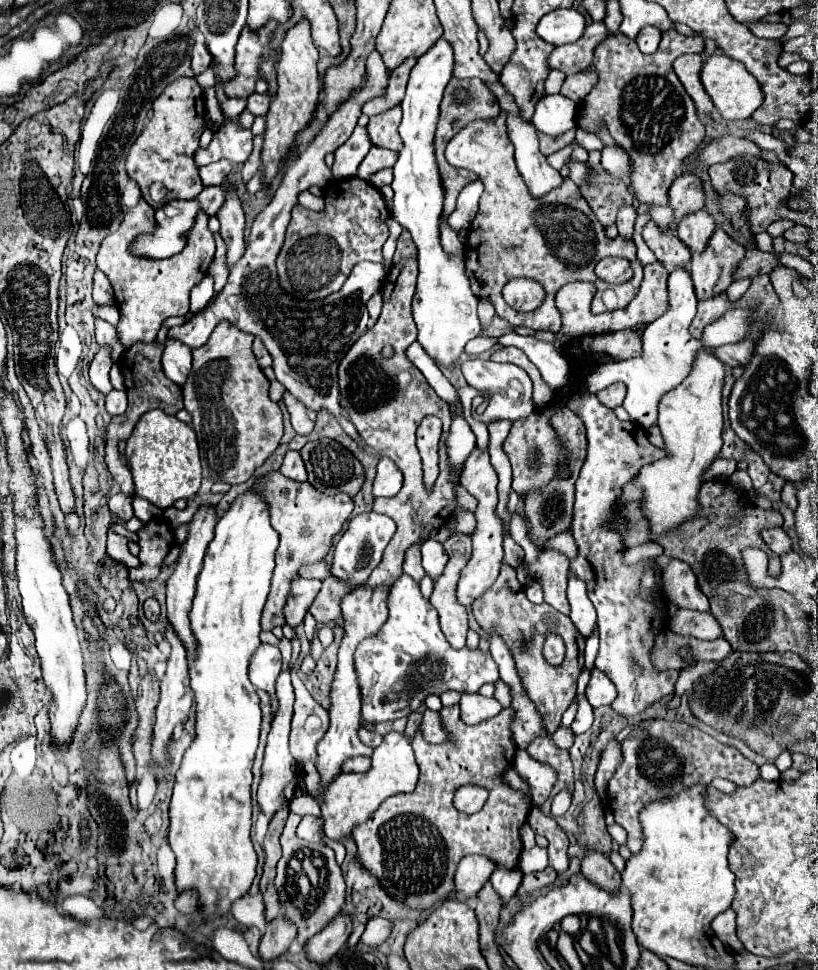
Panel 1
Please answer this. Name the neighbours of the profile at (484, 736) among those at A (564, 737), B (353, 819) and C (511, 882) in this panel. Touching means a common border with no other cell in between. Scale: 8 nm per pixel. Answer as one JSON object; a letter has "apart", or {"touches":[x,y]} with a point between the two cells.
{"A":"apart","B":{"touches":[396,793]},"C":{"touches":[506,867]}}

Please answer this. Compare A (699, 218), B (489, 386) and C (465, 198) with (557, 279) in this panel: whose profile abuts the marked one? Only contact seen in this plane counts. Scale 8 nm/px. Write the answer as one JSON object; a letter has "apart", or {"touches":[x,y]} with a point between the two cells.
{"A":"apart","B":"apart","C":{"touches":[478,201]}}

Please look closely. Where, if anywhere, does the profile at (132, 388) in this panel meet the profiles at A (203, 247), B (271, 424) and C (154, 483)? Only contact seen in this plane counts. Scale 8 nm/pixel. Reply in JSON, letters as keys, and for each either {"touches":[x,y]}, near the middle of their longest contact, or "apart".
{"A":{"touches":[140,342]},"B":{"touches":[182,399]},"C":{"touches":[144,413]}}

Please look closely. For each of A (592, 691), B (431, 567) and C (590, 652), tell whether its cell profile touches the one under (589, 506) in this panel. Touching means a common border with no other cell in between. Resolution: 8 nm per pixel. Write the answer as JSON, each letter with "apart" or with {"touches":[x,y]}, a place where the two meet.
{"A":{"touches":[611,681]},"B":"apart","C":{"touches":[599,645]}}

